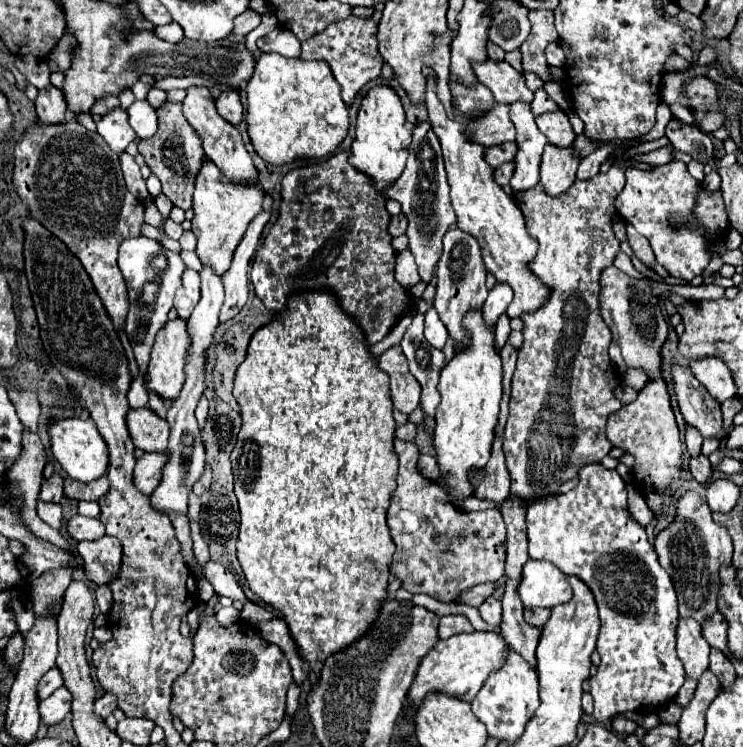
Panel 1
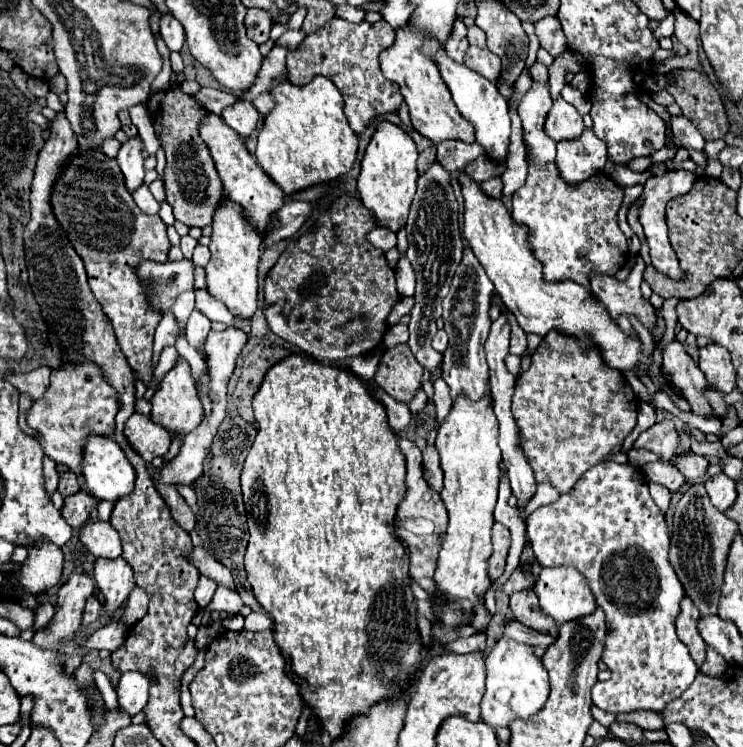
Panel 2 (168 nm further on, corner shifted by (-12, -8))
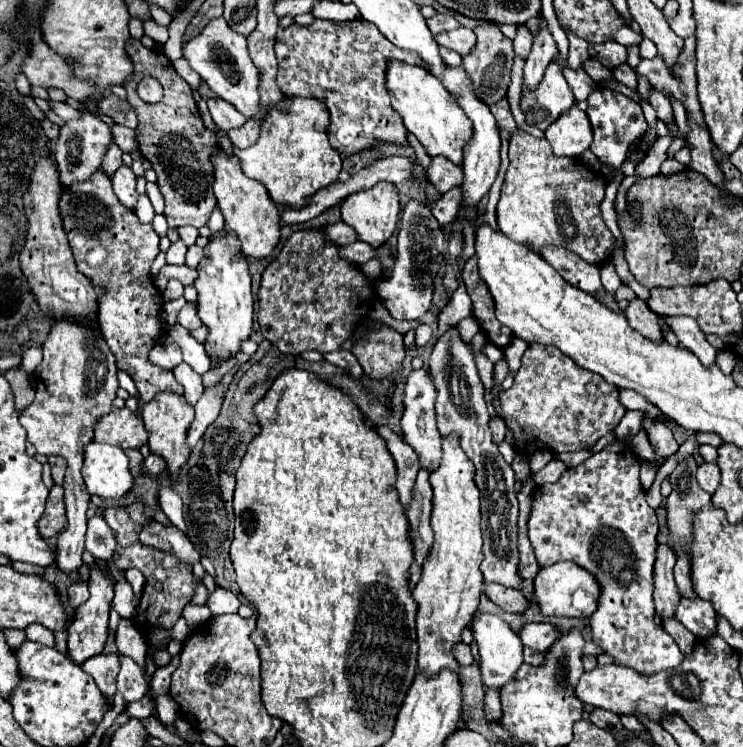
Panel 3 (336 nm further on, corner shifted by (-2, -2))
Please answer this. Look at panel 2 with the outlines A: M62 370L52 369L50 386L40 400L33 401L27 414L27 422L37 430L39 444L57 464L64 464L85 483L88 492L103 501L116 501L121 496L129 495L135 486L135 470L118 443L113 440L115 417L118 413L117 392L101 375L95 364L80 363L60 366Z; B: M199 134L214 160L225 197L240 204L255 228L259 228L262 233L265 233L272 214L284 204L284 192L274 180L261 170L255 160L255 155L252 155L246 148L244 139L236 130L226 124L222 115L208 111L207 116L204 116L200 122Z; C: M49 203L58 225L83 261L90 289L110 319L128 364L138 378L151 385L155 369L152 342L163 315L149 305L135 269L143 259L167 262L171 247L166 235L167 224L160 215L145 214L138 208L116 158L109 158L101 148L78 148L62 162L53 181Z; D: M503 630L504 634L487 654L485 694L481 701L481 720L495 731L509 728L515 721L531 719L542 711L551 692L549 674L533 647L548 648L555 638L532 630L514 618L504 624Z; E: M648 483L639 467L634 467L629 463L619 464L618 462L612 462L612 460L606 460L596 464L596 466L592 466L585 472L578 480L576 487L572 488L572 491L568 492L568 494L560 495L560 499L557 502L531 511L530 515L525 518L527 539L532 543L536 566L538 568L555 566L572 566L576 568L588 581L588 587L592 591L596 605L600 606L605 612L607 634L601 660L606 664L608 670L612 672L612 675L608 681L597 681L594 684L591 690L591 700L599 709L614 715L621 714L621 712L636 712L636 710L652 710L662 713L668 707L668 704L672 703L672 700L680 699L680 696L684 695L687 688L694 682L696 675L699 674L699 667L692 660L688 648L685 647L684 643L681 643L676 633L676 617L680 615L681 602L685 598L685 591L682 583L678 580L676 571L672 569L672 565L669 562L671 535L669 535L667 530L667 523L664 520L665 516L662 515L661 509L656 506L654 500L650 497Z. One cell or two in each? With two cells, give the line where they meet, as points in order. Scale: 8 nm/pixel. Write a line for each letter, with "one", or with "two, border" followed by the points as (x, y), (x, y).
A: two, border (112, 437), (93, 432), (85, 439), (80, 452), (81, 477)
B: one
C: one
D: two, border (503, 635), (518, 642), (532, 647)
E: one

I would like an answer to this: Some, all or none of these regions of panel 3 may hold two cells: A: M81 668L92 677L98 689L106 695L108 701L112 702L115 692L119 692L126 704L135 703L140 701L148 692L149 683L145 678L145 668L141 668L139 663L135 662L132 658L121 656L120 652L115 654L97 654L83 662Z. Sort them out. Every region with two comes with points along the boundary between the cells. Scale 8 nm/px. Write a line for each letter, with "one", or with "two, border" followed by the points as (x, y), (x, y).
A: two, border (122, 656), (116, 674), (115, 684), (117, 691)

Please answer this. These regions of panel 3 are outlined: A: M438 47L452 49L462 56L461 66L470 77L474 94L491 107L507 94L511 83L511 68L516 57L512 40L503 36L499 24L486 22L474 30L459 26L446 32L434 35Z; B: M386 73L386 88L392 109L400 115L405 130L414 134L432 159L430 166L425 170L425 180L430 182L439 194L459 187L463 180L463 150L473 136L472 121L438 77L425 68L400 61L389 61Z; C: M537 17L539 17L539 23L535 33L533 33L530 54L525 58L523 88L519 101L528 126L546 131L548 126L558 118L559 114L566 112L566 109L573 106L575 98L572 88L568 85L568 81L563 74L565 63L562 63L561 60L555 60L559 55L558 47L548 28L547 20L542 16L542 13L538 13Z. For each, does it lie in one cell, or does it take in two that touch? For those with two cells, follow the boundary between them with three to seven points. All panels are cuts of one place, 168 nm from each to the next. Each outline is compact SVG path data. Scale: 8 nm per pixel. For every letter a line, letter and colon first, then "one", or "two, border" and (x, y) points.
A: two, border (473, 30), (475, 34), (474, 45), (463, 57)
B: two, border (431, 158), (441, 155), (460, 165)
C: two, border (555, 60), (545, 68), (540, 81), (535, 86), (532, 88), (528, 86), (523, 87)

